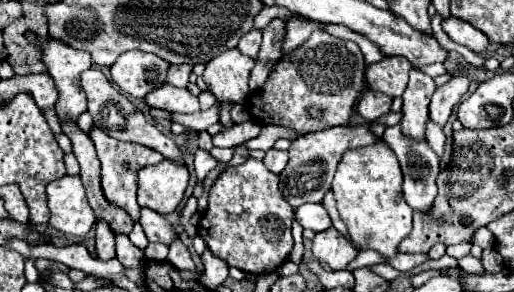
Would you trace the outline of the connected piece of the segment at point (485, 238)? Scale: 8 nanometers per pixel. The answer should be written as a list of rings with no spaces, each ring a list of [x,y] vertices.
[[[479,229],[479,233],[473,233],[473,235],[475,235],[475,237],[471,239],[471,243],[479,245],[479,247],[483,247],[483,249],[487,249],[487,247],[493,245],[493,237],[491,237],[491,233],[489,233],[487,229]]]

